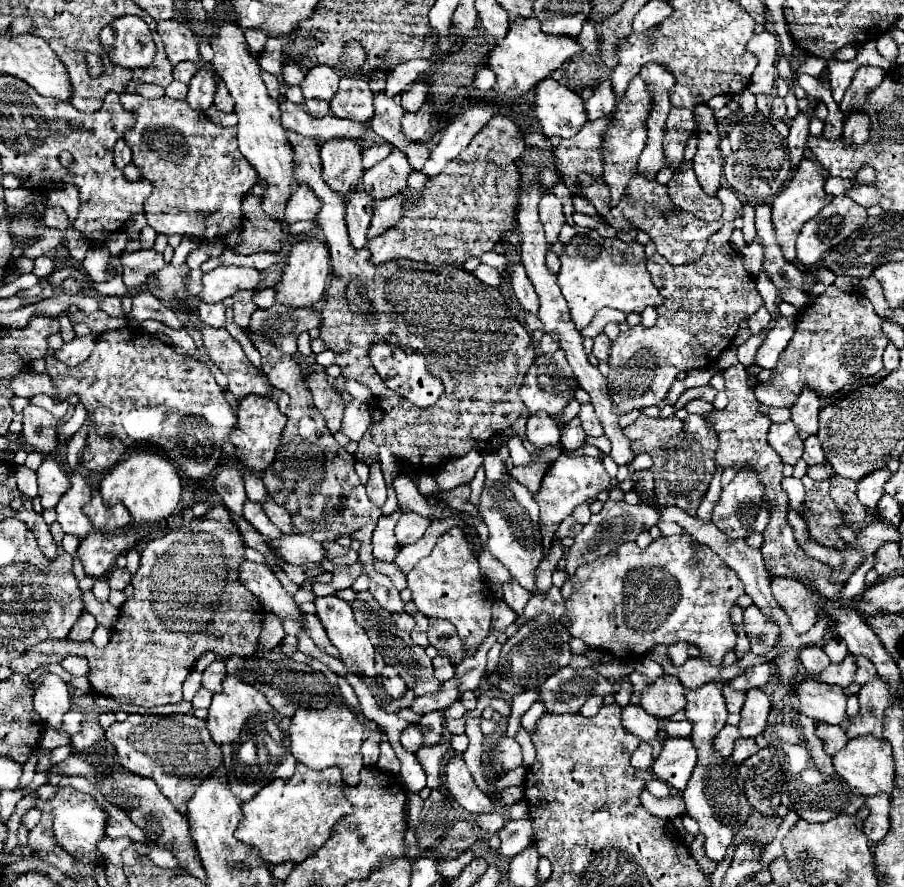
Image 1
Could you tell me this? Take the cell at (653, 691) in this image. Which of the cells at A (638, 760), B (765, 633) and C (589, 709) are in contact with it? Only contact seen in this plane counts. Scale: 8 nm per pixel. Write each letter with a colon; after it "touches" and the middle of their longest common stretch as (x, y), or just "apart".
A: apart
B: apart
C: apart

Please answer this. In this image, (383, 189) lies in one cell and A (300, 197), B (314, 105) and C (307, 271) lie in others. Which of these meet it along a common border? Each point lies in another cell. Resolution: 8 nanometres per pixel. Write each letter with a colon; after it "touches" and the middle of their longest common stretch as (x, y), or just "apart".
A: apart
B: apart
C: apart

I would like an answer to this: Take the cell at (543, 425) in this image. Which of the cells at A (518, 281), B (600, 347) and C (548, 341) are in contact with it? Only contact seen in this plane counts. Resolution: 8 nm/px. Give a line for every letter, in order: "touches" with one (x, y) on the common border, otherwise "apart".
A: apart
B: apart
C: apart

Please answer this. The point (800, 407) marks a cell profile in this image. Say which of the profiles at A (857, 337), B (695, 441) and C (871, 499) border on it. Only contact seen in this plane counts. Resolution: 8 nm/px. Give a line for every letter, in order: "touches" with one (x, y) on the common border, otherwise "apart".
A: touches (800, 392)
B: apart
C: apart

